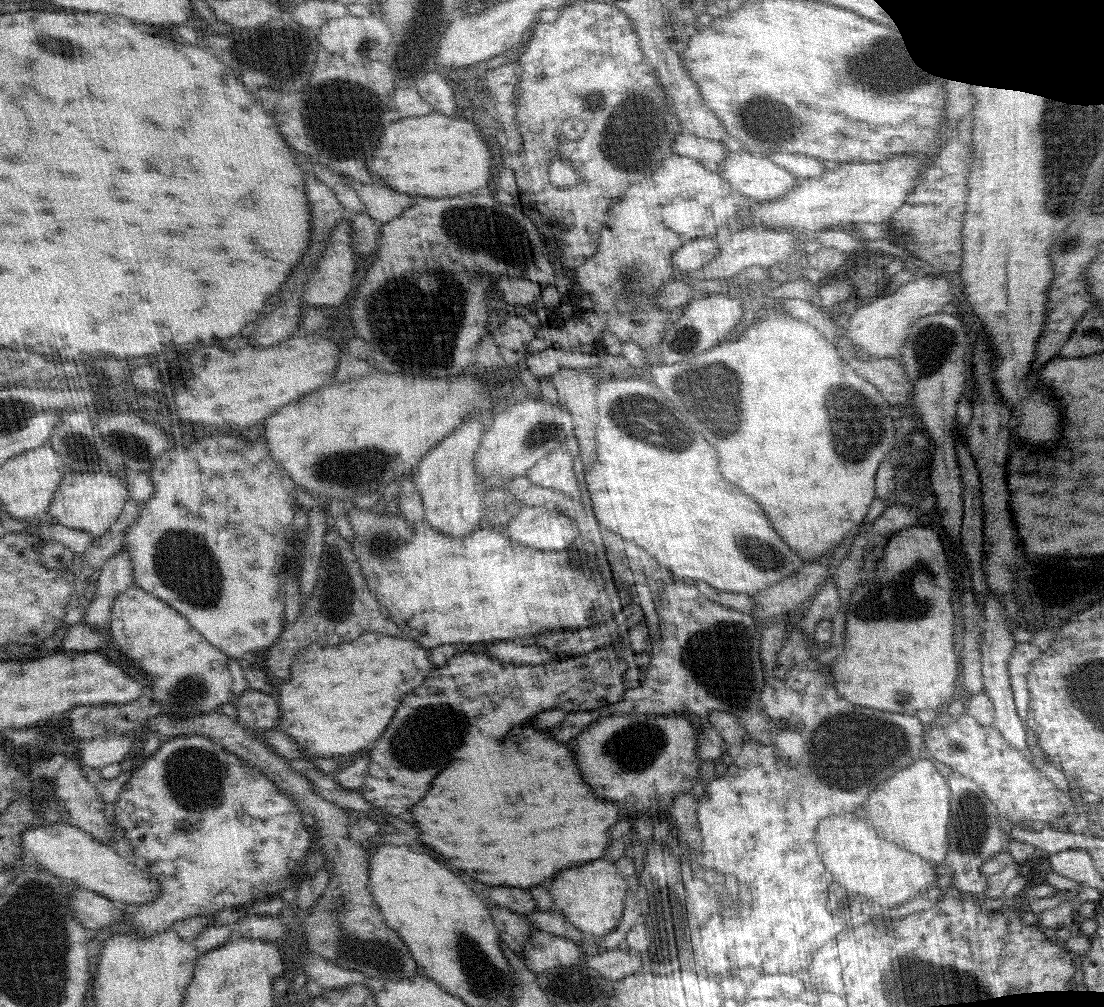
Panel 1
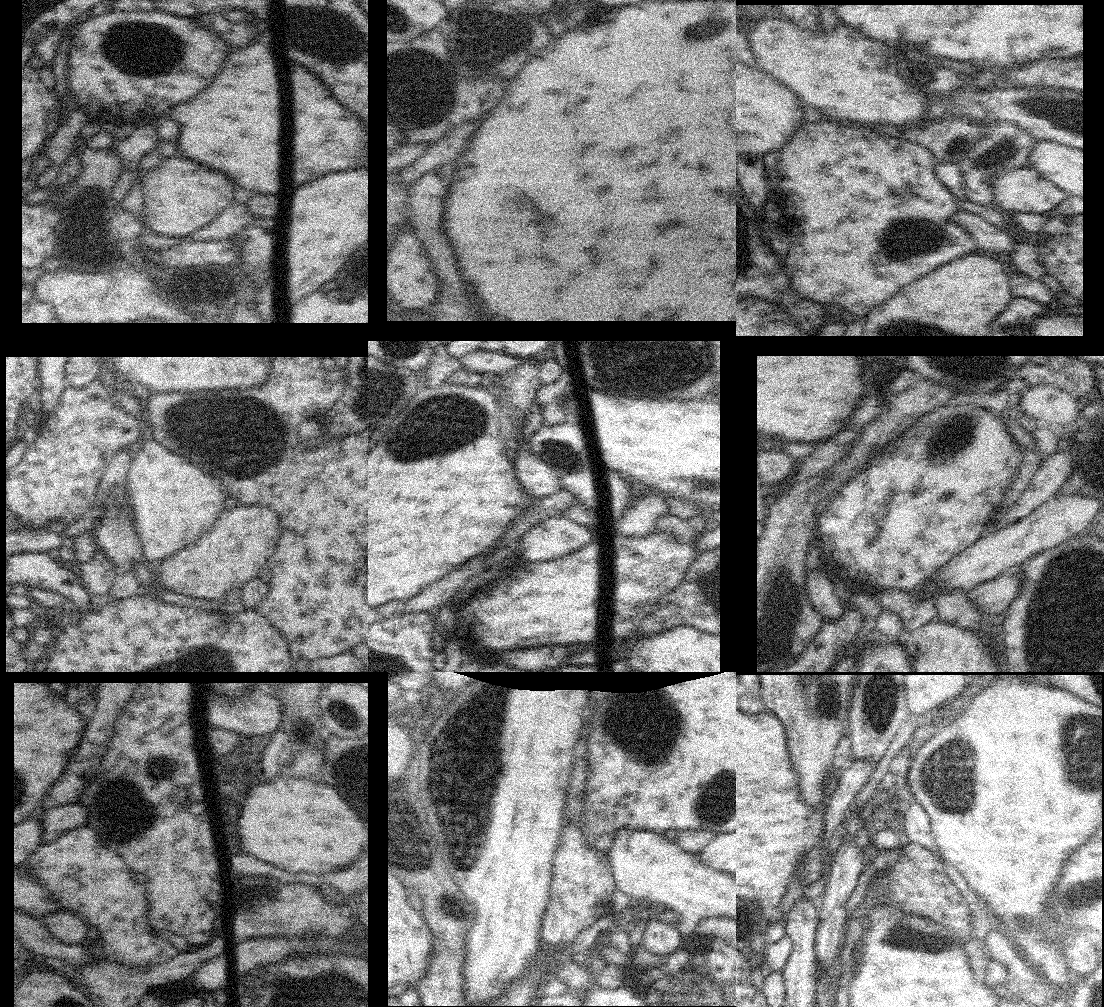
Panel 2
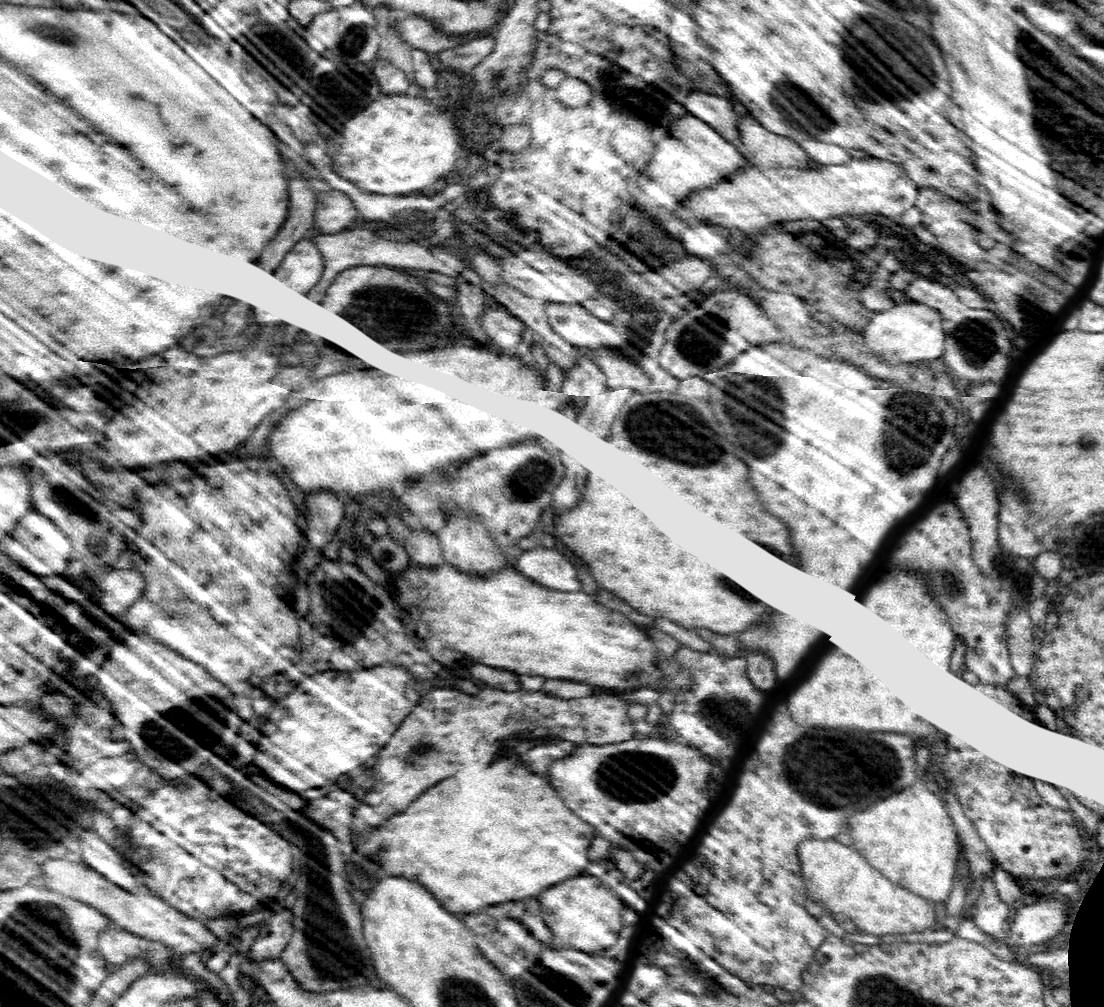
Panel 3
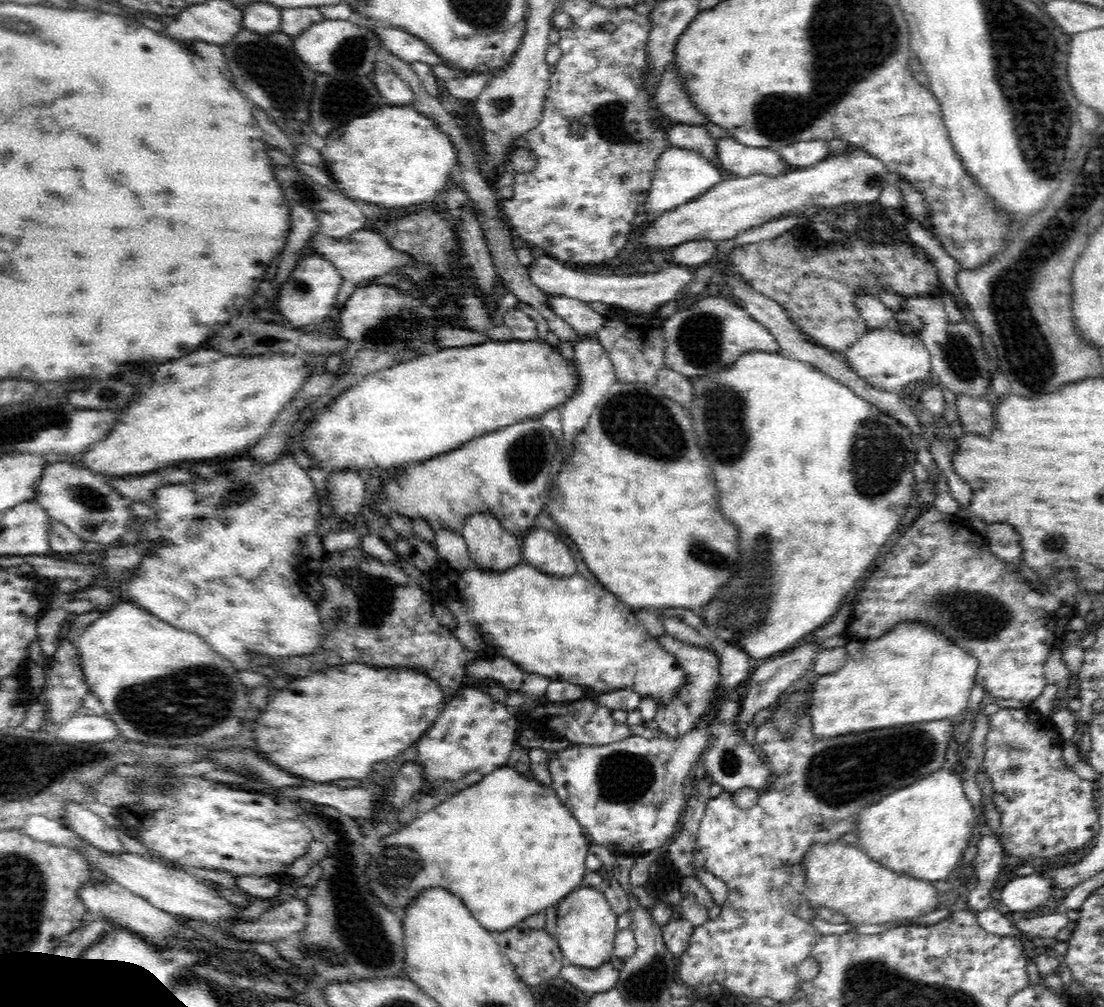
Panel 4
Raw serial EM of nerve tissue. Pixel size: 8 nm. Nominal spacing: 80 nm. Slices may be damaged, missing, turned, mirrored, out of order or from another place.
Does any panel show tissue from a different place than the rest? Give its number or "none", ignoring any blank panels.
none

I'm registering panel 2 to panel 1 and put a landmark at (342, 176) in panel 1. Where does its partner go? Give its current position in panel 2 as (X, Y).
(409, 152)

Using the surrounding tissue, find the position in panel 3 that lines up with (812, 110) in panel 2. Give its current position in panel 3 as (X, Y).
(246, 441)

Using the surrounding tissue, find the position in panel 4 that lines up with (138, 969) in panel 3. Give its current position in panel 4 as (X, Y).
(115, 913)

